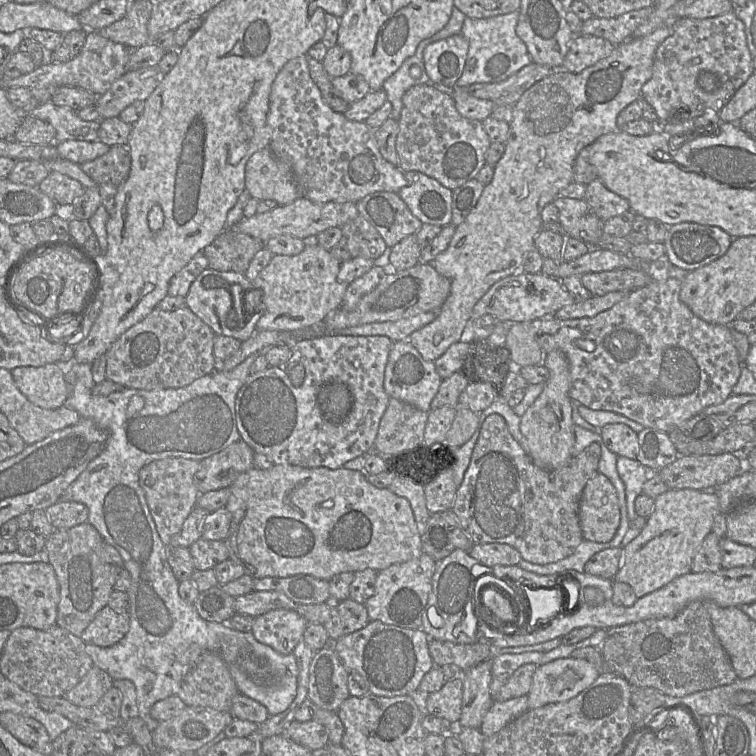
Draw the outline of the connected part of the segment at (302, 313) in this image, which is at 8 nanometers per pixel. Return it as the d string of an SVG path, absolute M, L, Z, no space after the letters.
M313 240L308 241L305 249L297 255L274 255L257 278L251 281L263 302L258 306L263 306L263 313L256 329L301 330L321 323L343 302L348 285L338 280L340 264L330 251Z

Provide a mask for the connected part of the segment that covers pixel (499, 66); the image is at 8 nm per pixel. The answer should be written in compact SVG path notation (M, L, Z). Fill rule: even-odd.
M519 11L490 18L466 17L460 33L468 40L469 50L464 71L455 87L500 82L533 63L525 43L517 36L518 21Z

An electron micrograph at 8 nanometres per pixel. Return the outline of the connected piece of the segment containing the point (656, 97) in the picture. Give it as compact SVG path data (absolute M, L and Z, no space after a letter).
M735 9L728 13L704 19L679 18L673 22L673 34L666 38L657 48L654 57L653 72L651 78L643 85L641 97L646 100L655 110L659 119L666 122L680 123L689 118L699 116L705 110L714 110L719 112L724 105L732 98L736 91L748 80L754 73L752 65L752 55L749 51L744 23L737 17Z

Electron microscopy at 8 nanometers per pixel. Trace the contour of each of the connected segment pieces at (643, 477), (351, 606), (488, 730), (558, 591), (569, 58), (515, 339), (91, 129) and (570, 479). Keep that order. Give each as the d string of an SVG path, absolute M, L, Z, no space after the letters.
M618 456L617 472L625 486L627 514L631 523L638 516L635 511L636 498L642 493L643 486L651 472L658 471L652 471L637 459Z
M350 597L339 602L332 610L331 617L323 624L332 641L362 629L370 622L364 604Z
M527 695L506 701L494 701L484 716L479 730L485 738L488 738L499 732L528 709Z
M560 584L559 587L556 586L553 588L524 588L526 589L524 593L527 595L526 601L529 595L534 596L534 613L531 613L532 621L534 621L534 629L546 623L559 613L567 612L568 596L566 594L566 601L565 593L563 589L560 588Z
M575 35L569 44L568 53L560 69L579 73L611 55L615 47L601 37Z
M513 323L507 333L505 347L509 350L515 367L540 365L546 353L525 329L524 323Z
M47 102L27 114L44 120L54 127L54 143L58 144L65 140L100 141L98 137L100 120L84 121L68 106L57 106Z
M492 414L482 424L451 511L455 513L464 533L474 544L508 544L518 550L522 559L527 562L555 563L573 554L584 540L579 521L579 504L585 485L598 472L600 455L601 447L594 442L578 455L572 456L560 469L544 470L536 466L520 443L514 440L504 418Z

